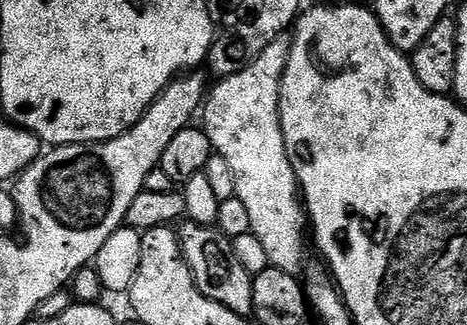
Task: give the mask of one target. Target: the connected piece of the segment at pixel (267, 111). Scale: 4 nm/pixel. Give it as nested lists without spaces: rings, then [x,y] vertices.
[[[282,36],[274,40],[271,44],[267,44],[267,48],[263,48],[263,52],[255,59],[254,62],[250,62],[248,66],[243,66],[239,72],[234,74],[224,75],[220,79],[221,82],[217,87],[208,91],[205,99],[205,105],[203,107],[203,118],[205,114],[205,123],[203,123],[203,129],[206,136],[211,140],[214,151],[223,156],[223,160],[227,160],[227,165],[235,171],[235,192],[236,198],[243,200],[243,205],[247,208],[249,219],[251,219],[251,228],[249,233],[253,234],[263,243],[263,248],[267,252],[267,260],[270,267],[274,270],[282,270],[288,274],[300,275],[301,269],[305,266],[305,238],[307,242],[307,214],[303,209],[302,199],[299,197],[299,187],[297,184],[297,177],[295,172],[291,168],[291,160],[287,156],[287,148],[285,147],[285,141],[283,140],[283,128],[281,127],[281,117],[279,116],[279,92],[281,91],[281,77],[283,72],[287,68],[287,56],[289,55],[289,47],[291,45],[288,37]]]

